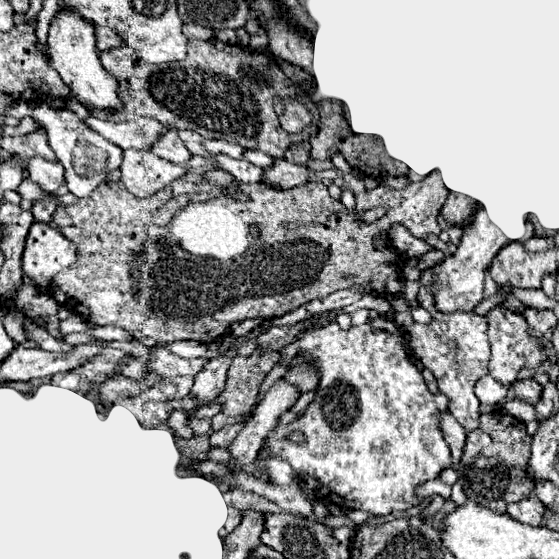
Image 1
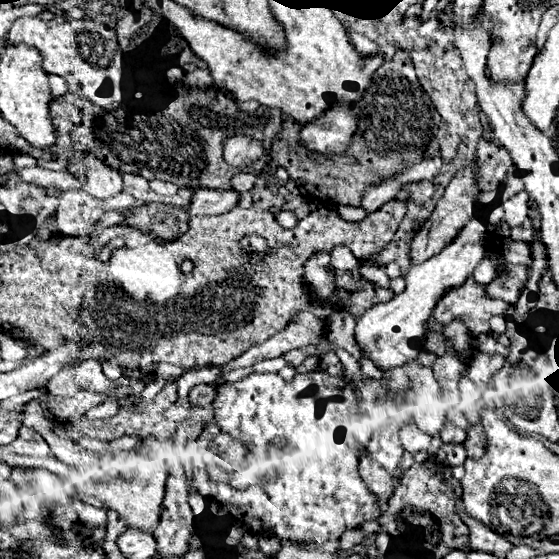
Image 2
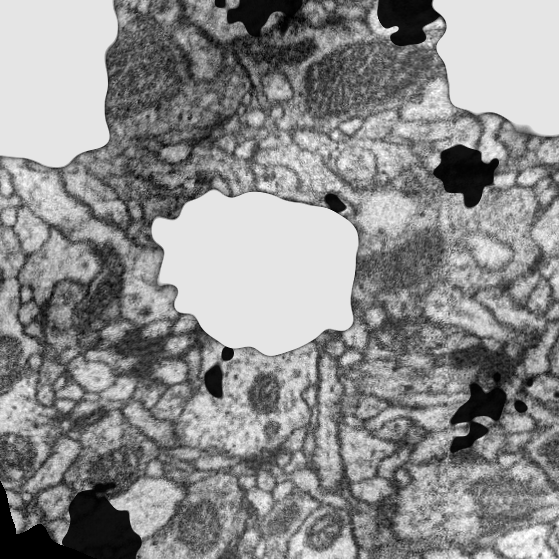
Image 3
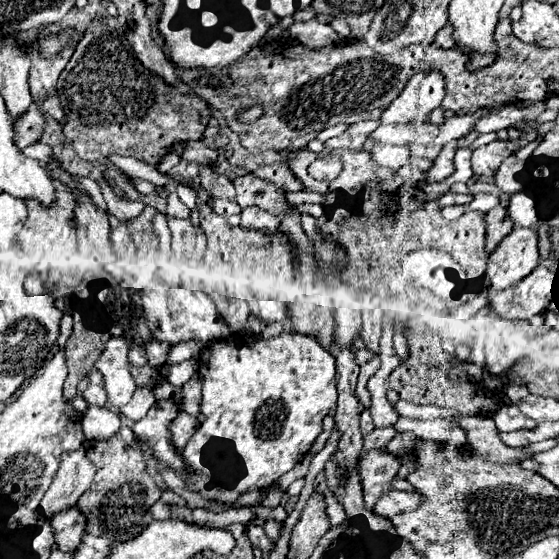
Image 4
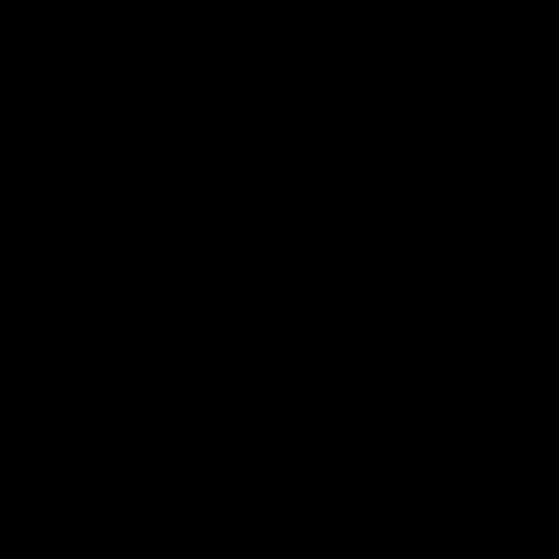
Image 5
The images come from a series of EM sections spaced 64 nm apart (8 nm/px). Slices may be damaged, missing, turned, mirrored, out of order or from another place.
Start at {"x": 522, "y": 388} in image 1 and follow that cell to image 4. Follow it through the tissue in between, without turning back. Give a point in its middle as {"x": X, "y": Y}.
{"x": 94, "y": 395}

